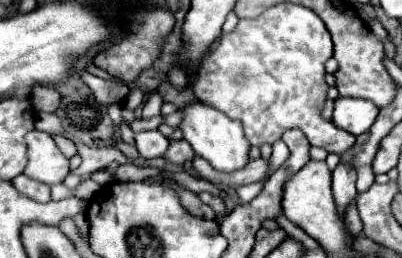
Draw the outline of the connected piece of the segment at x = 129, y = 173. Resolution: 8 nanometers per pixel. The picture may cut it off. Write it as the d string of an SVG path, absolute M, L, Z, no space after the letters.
M122 164L114 172L116 180L122 180L122 182L140 182L146 176L156 176L156 174L158 174L156 168L140 168L134 164Z

